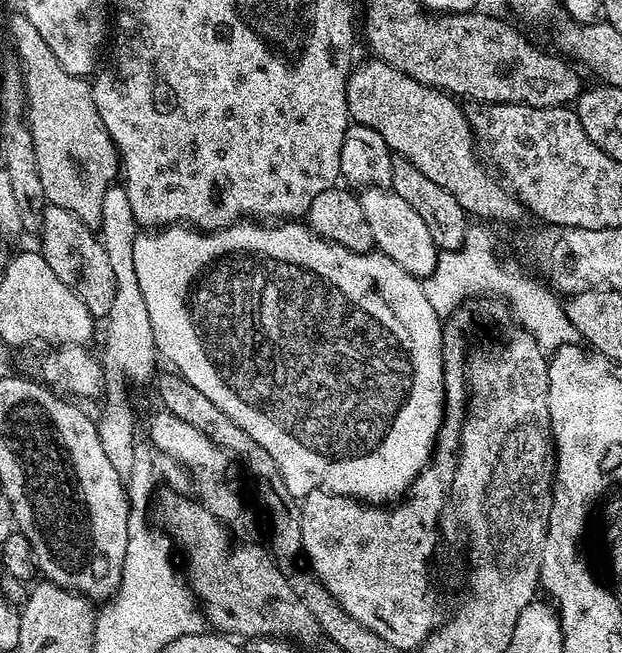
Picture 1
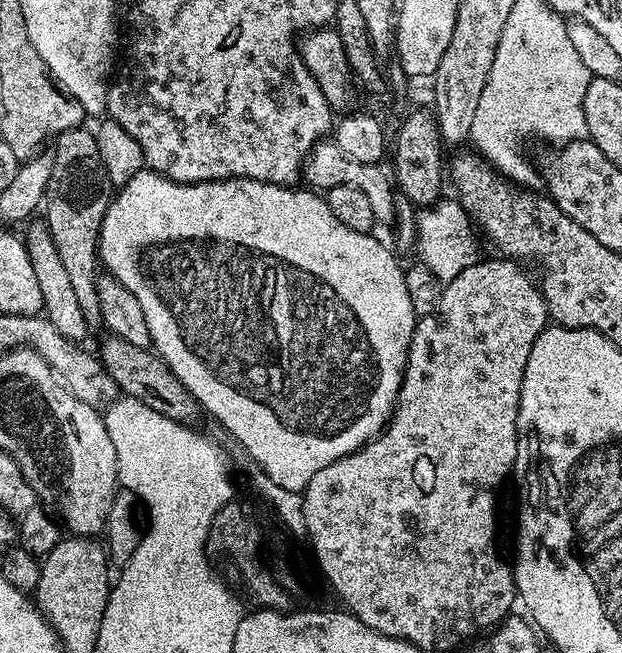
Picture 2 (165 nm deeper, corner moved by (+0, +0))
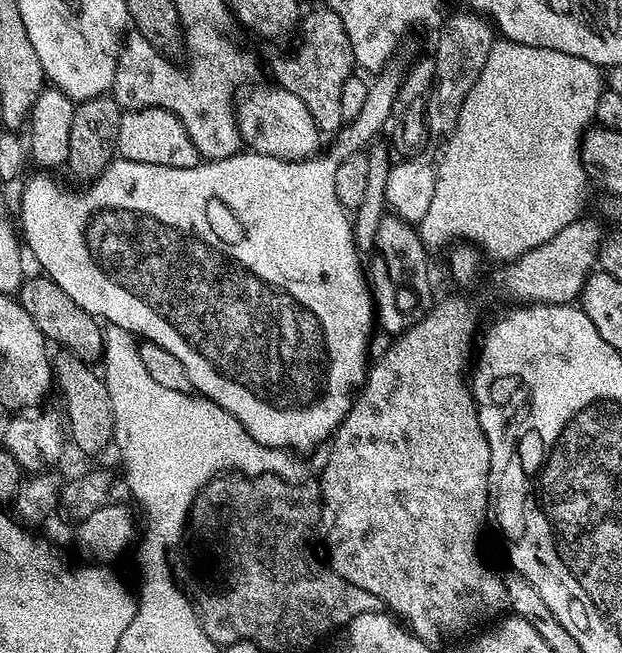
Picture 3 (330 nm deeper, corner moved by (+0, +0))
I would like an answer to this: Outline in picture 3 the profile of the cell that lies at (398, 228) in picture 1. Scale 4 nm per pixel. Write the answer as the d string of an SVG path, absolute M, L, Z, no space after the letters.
M279 86L252 88L239 97L235 105L236 125L240 139L251 151L279 160L307 160L319 153L322 133L320 127L310 118L306 102L298 94Z

